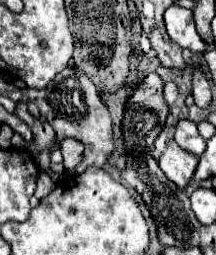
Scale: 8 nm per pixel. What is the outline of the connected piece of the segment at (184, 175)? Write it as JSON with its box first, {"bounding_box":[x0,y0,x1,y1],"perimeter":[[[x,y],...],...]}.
{"bounding_box":[158,139,198,189],"perimeter":[[[168,139],[168,147],[166,147],[164,155],[160,157],[158,165],[172,183],[176,183],[180,189],[184,189],[194,177],[192,173],[198,165],[198,157],[192,153],[186,153],[174,139]]]}

